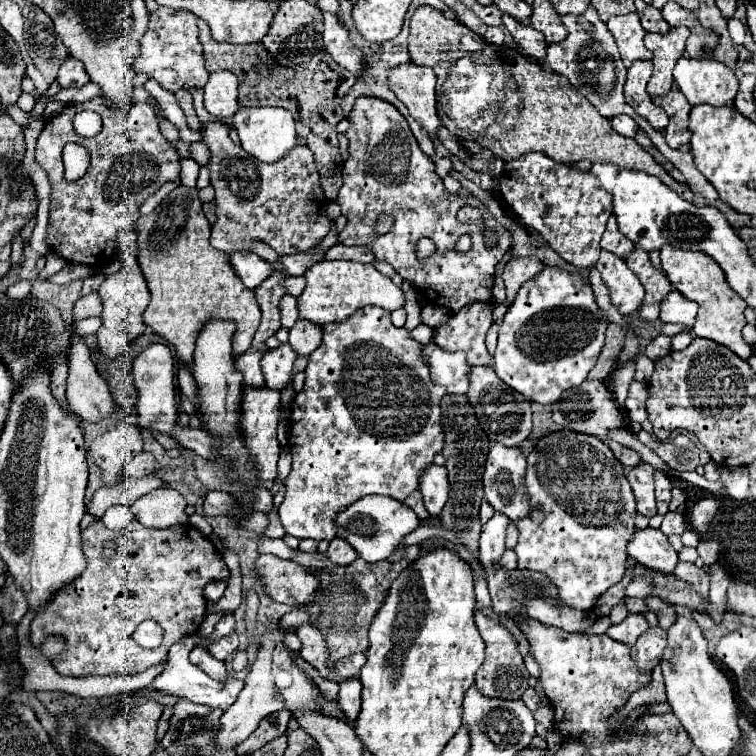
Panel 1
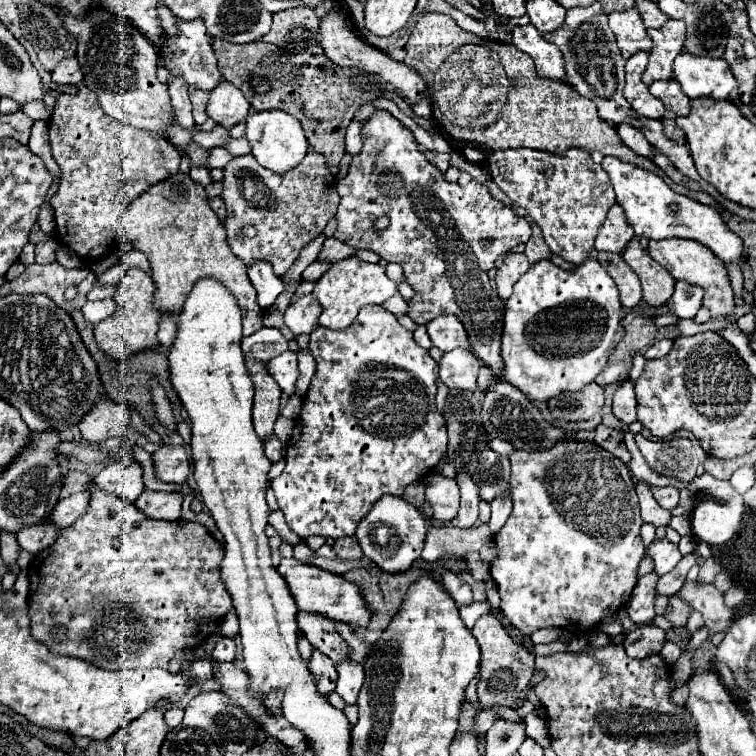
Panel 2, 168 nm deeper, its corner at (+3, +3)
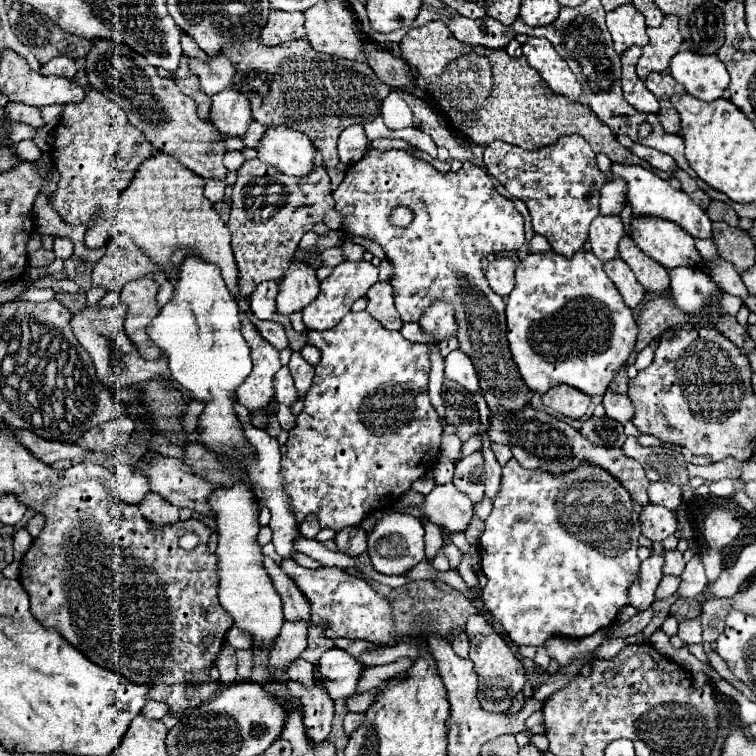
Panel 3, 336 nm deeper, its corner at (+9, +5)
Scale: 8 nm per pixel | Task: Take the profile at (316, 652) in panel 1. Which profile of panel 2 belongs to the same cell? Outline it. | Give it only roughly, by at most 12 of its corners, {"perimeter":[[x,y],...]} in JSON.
{"perimeter":[[317,648],[309,658],[319,692],[335,690],[335,664]]}

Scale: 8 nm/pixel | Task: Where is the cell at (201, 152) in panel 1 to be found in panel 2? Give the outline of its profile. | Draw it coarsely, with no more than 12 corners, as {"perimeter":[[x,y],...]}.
{"perimeter":[[215,146],[209,150],[207,166],[223,168],[233,156]]}

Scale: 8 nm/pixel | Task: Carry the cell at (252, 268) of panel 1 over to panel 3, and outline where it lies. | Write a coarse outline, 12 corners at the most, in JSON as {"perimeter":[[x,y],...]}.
{"perimeter":[[265,282],[249,298],[259,320],[277,320],[277,282]]}

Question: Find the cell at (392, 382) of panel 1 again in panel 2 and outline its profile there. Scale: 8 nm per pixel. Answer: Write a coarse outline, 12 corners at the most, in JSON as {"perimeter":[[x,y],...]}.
{"perimeter":[[383,306],[317,328],[271,482],[353,536],[447,452],[439,364]]}

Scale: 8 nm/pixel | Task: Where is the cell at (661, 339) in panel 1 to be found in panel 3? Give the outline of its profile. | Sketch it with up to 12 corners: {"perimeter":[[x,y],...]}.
{"perimeter":[[713,222],[719,256],[739,274],[755,264],[755,244],[745,230]]}

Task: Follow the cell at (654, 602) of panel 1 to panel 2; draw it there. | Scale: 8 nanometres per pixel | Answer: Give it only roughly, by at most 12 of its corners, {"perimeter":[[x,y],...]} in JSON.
{"perimeter":[[677,596],[669,598],[665,618],[685,626],[691,608]]}

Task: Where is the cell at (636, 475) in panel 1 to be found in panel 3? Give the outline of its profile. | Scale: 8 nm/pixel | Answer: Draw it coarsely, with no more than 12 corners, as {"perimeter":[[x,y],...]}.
{"perimeter":[[659,506],[641,508],[641,532],[661,542],[677,530],[677,516]]}

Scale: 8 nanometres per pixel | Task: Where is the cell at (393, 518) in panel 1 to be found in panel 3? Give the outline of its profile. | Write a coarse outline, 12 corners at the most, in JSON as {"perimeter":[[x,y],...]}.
{"perimeter":[[385,512],[367,536],[381,574],[409,572],[425,558],[423,524]]}

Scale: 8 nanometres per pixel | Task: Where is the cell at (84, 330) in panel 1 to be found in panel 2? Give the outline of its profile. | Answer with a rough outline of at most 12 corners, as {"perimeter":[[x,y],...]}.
{"perimeter":[[115,300],[87,302],[83,312],[87,322],[97,324],[115,312]]}

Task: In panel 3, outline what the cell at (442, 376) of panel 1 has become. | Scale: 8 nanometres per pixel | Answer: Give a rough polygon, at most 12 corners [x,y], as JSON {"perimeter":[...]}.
{"perimeter":[[461,350],[445,358],[445,376],[479,390],[475,366]]}

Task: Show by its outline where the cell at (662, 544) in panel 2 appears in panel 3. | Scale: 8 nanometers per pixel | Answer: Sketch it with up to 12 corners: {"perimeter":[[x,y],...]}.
{"perimeter":[[679,550],[665,552],[663,574],[681,576],[685,570]]}

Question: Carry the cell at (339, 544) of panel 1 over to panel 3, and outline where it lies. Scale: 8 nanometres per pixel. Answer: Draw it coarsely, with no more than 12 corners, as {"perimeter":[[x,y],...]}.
{"perimeter":[[361,526],[337,532],[337,550],[349,556],[367,552]]}

